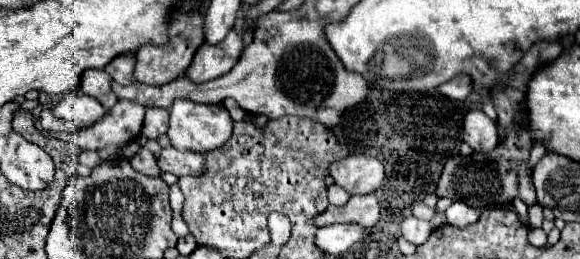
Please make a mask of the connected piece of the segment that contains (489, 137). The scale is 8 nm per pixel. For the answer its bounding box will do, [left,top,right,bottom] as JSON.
[462,110,498,152]

